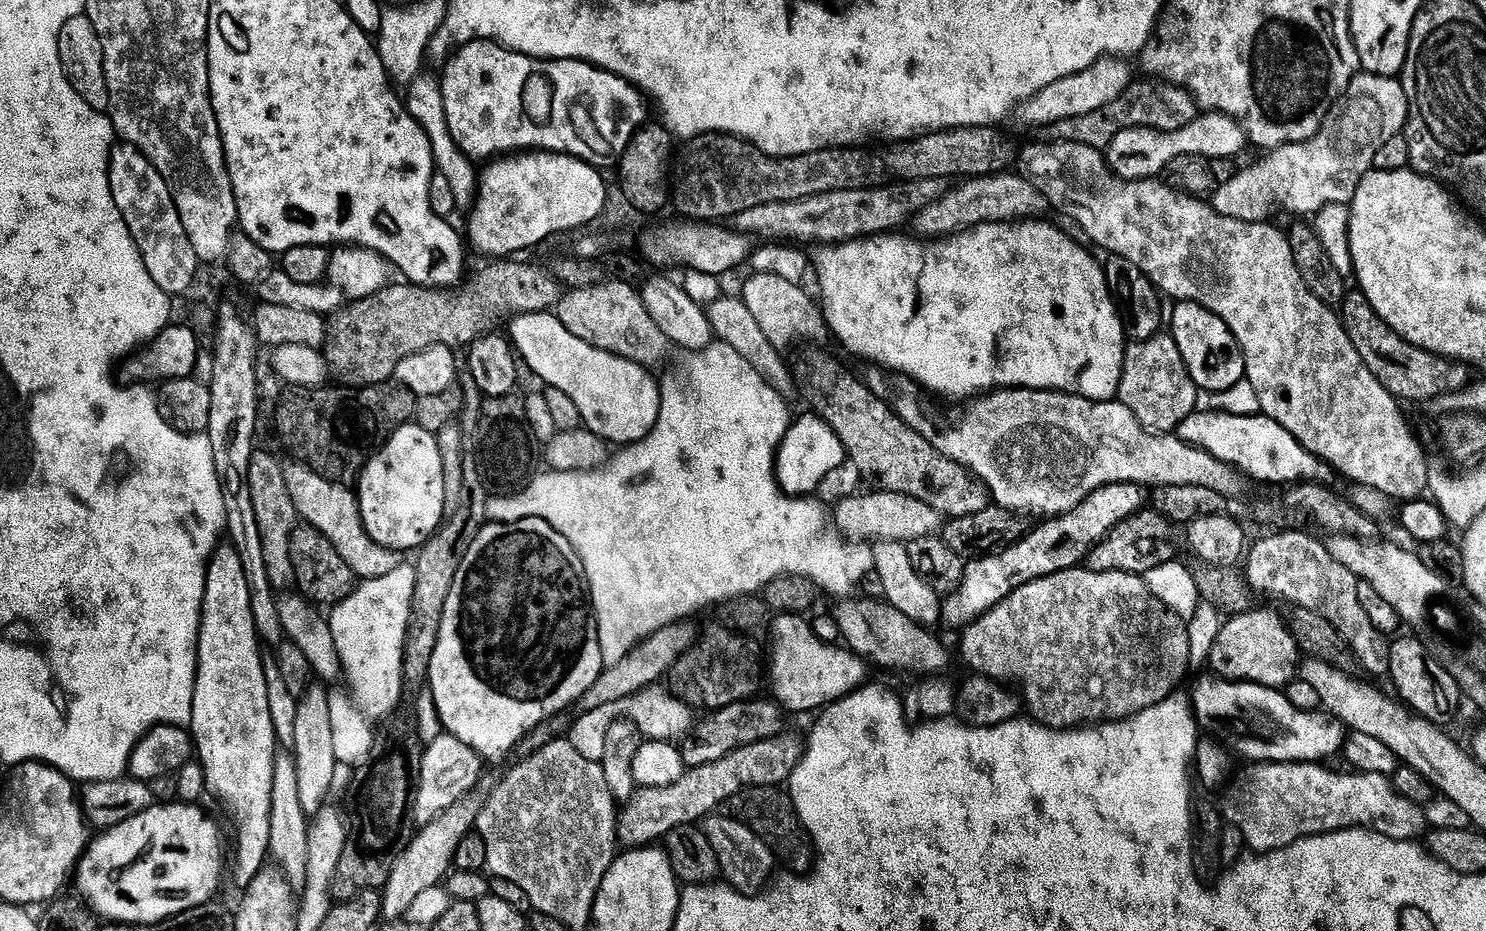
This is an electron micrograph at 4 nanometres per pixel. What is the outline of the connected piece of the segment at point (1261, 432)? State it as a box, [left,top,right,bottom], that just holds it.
[1175,412,1334,485]

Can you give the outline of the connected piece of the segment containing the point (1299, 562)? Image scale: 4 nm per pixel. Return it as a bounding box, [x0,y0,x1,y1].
[1248,531,1389,675]

